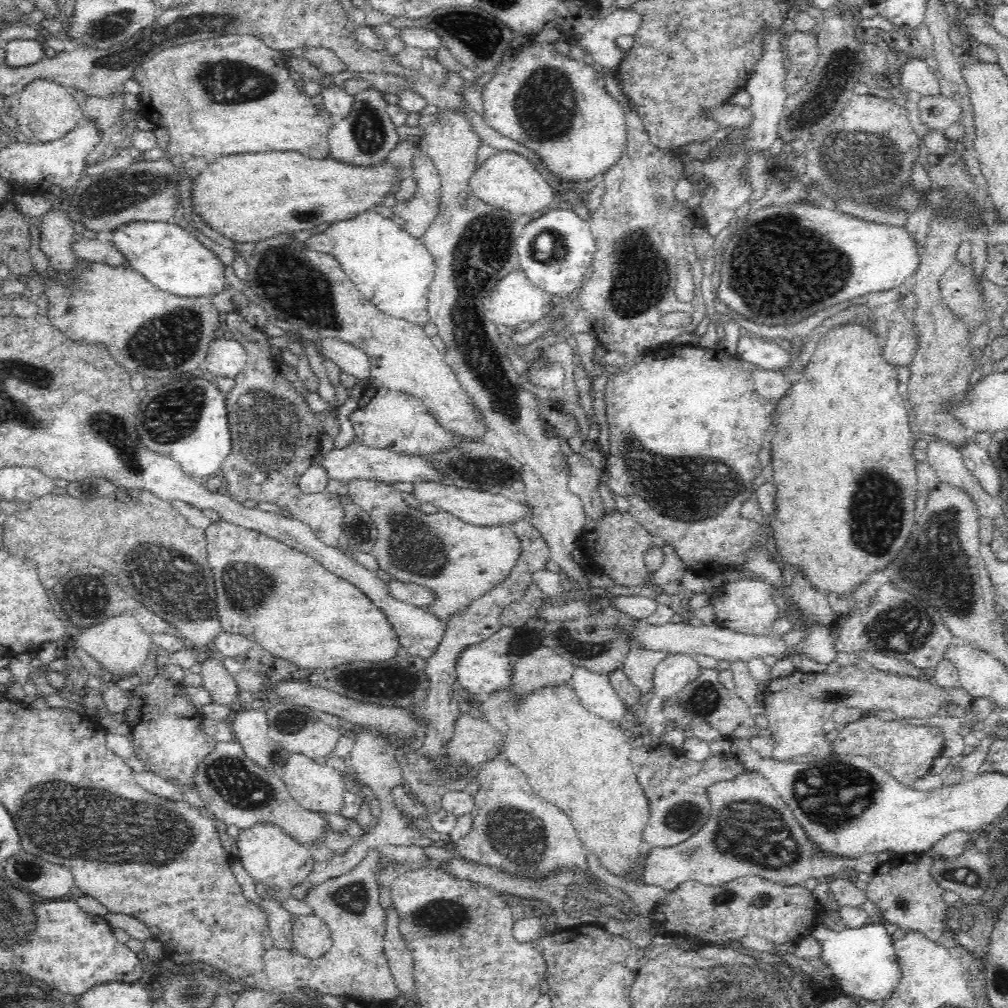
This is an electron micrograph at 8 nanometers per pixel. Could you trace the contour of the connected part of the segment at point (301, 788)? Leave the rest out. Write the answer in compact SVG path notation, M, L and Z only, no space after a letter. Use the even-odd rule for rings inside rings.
M290 752L280 776L290 791L290 796L299 806L320 814L340 814L343 800L342 792L349 786L340 773L323 760L314 760L305 754Z

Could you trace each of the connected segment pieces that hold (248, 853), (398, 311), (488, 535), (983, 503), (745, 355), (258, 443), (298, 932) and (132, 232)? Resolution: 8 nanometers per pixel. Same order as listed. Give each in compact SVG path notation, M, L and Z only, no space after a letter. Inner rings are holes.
M259 823L251 828L240 830L237 844L238 859L254 882L266 887L280 888L284 893L302 884L315 866L310 848L296 841L294 837L286 834L282 827L274 823Z
M372 208L360 212L358 218L344 220L344 222L334 222L328 230L310 236L306 244L312 246L318 252L334 254L334 258L342 264L342 268L352 278L352 282L358 286L358 290L366 298L370 298L382 312L424 327L431 322L427 308L430 285L436 272L435 260L421 239L412 236L404 228L400 228L400 230L398 228L400 228L398 222L385 218L379 211L375 211L375 208Z
M352 479L346 481L346 485L349 486L347 494L352 497L352 501L361 506L376 523L378 538L371 554L379 563L379 568L400 582L431 588L437 594L437 601L423 608L436 615L440 621L448 622L459 611L470 606L471 602L498 586L510 576L518 562L522 543L512 525L476 526L444 511L426 514L419 508L410 508L402 499L402 491L382 481Z
M932 439L927 448L926 461L932 466L941 482L958 487L968 494L976 505L979 516L998 518L1002 516L1003 506L1000 501L992 501L976 476L966 467L961 452L948 442Z
M763 336L740 337L737 356L758 368L772 372L781 372L782 368L788 368L793 361L783 346L775 344L775 341L766 340Z
M238 310L226 313L226 325L234 339L243 344L247 351L246 368L235 376L235 386L226 397L229 424L232 431L232 452L226 457L219 473L224 484L228 485L230 496L240 502L253 500L257 503L271 502L279 505L288 515L306 523L316 536L328 546L348 550L347 538L343 529L345 510L341 495L330 493L314 494L302 492L299 487L301 475L313 464L320 454L319 443L322 442L324 429L319 417L311 412L306 398L293 388L290 381L279 373L278 362L271 356L269 338L261 328L251 326Z
M299 915L293 924L293 949L311 962L321 958L333 946L331 930L319 916Z
M129 222L112 232L111 243L126 258L128 266L143 274L160 290L181 297L206 297L227 288L224 264L201 244L194 235L179 225L166 222Z

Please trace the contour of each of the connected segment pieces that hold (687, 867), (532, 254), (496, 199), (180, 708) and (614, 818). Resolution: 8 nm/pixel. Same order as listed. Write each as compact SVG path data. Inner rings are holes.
M748 770L747 773L742 773L735 779L717 782L710 786L709 797L712 801L712 818L708 820L708 824L698 834L688 838L686 842L682 842L678 846L651 849L645 857L645 868L641 880L648 885L663 887L667 893L675 890L682 882L697 881L710 887L718 887L726 885L736 878L746 876L758 876L787 886L803 885L809 879L821 880L831 876L845 875L844 868L846 868L848 860L854 866L859 861L875 858L864 856L849 858L849 856L834 856L824 853L820 849L820 845L814 844L806 836L804 828L794 818L788 804L782 802L782 798L770 786L770 782L768 782L770 790L764 790L766 782L760 773ZM758 840L760 840L762 848L760 850L754 848L750 852L750 846L758 844Z
M553 208L539 218L532 218L523 228L515 247L520 257L519 268L528 280L542 290L564 298L565 302L572 300L572 295L586 280L584 276L590 272L596 252L589 221L562 208Z
M509 150L499 151L484 164L480 164L470 177L469 185L479 202L491 204L512 214L532 215L551 206L556 196L556 191L550 186L541 168L521 154Z
M156 675L156 677L149 684L138 685L135 690L132 690L132 700L130 706L126 708L124 719L126 723L123 725L128 734L132 733L133 744L132 754L144 762L145 770L154 772L159 777L178 785L180 789L182 786L188 788L197 788L194 784L194 775L201 765L201 762L216 748L216 740L210 738L200 730L202 726L202 712L188 696L186 686L181 684L174 684L172 678L166 676Z
M569 683L541 688L522 697L519 703L512 699L509 688L490 693L488 700L478 704L477 714L503 734L507 760L529 778L532 790L568 814L587 852L596 856L611 874L632 874L634 866L638 866L644 830L650 820L650 800L630 762L634 746L628 738L611 721L586 710Z

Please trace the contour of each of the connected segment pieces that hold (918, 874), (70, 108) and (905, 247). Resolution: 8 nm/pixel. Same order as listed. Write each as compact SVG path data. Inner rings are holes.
M928 852L891 855L887 863L880 865L865 890L867 900L879 906L887 922L906 931L923 932L933 941L940 940L951 925L947 922L949 910L943 895L945 889L934 881L930 873L935 860L936 856Z
M46 79L29 82L20 95L20 108L17 114L17 131L20 138L30 144L52 142L62 138L84 121L83 107L78 105L71 90Z
M789 202L784 206L766 206L752 212L726 246L720 270L722 282L716 284L717 302L728 304L734 312L758 324L792 324L832 304L852 301L870 292L898 289L906 278L915 276L920 261L920 246L904 225L864 222L848 214L810 204Z

